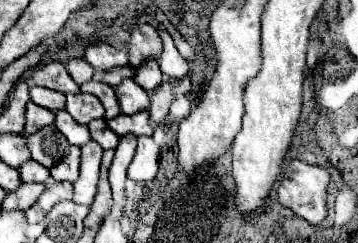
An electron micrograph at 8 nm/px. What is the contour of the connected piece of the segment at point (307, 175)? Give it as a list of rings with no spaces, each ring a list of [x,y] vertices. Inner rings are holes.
[[[300,160],[284,164],[278,182],[278,202],[310,224],[320,224],[326,218],[326,186],[330,174],[322,166],[310,166]]]

